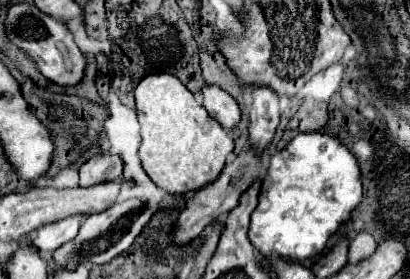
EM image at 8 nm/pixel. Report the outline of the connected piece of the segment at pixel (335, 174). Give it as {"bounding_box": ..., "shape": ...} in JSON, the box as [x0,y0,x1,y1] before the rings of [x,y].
{"bounding_box":[250,132,362,260],"shape":[[[306,132],[306,134],[298,134],[292,138],[292,142],[284,148],[284,150],[278,150],[272,158],[270,158],[270,172],[268,176],[264,178],[262,182],[262,190],[260,190],[260,196],[258,196],[258,206],[254,210],[254,216],[252,216],[252,224],[250,224],[250,242],[254,244],[254,248],[264,256],[264,258],[270,258],[272,254],[280,256],[280,258],[290,258],[290,260],[304,260],[304,258],[310,258],[310,256],[316,256],[320,254],[328,240],[350,220],[352,212],[360,206],[362,202],[362,174],[360,174],[360,166],[358,166],[358,160],[356,156],[338,140],[338,138],[332,138],[328,134],[322,134],[322,132]]]}

